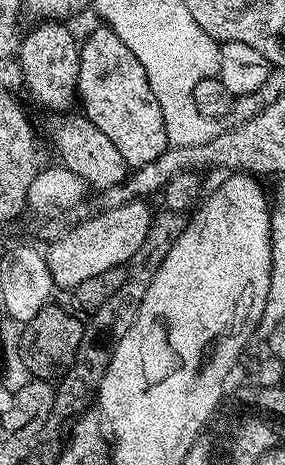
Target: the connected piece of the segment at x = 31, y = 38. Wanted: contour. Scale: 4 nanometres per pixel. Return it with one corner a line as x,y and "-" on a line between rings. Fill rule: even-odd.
42,20
30,31
21,35
16,63
22,69
22,82
30,98
38,106
50,112
66,112
75,101
80,76
80,42
74,39
67,23
62,20

